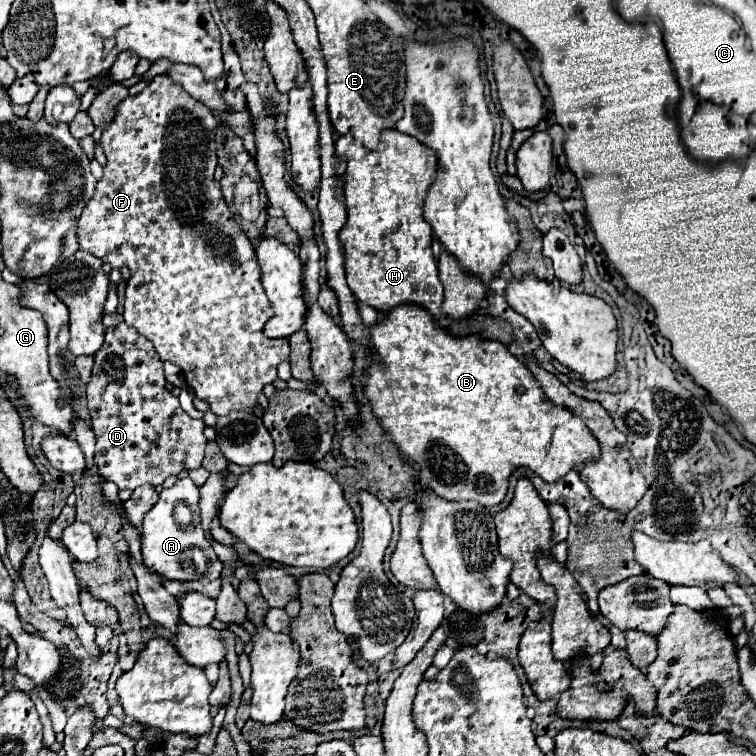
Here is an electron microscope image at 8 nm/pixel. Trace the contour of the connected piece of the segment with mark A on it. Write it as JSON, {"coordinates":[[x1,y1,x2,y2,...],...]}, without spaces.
{"coordinates":[[189,477,179,479,171,489,163,489,159,493,159,501,145,513,141,523,141,553,147,567,153,567,153,571,161,573,165,579,189,581,205,575,211,563,221,563,221,561,213,553,211,543,207,541,197,521,193,521,187,527,175,521,175,507,179,503,185,503,191,509,193,519,199,519,199,489]]}

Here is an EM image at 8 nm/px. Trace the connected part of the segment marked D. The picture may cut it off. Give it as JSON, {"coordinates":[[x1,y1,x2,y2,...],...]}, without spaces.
{"coordinates":[[119,323,105,331,105,343,93,355,93,359,95,365,91,381,87,383,87,405,91,413,91,427,97,437,95,463,101,471,101,477,113,481,119,489,137,489,145,483,159,487,169,475,201,467,203,451,207,445,207,439,203,435,205,423,201,419,189,417,181,409,179,399,171,391,167,391,163,363,161,359,157,359,153,343,133,331,133,327]]}

